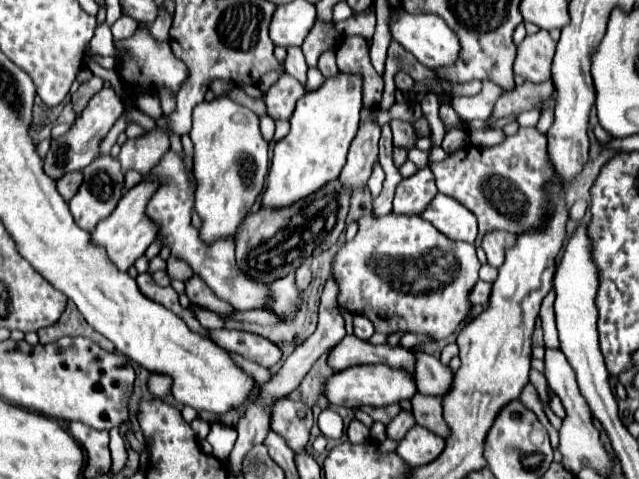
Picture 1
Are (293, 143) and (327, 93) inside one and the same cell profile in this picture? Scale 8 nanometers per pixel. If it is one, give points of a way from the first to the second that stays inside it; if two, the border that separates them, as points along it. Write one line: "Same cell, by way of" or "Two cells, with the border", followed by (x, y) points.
Same cell, by way of (316, 122)

